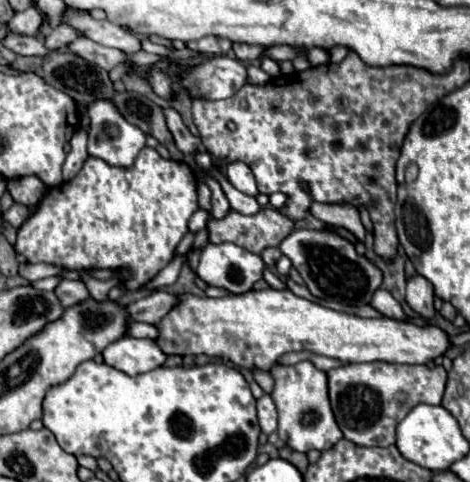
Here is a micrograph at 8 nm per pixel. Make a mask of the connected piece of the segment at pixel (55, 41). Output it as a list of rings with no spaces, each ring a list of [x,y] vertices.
[[[59,25],[55,29],[51,29],[49,35],[45,35],[45,47],[47,49],[59,49],[71,41],[75,41],[79,37],[79,33],[73,29],[73,27],[67,27],[67,25]]]

